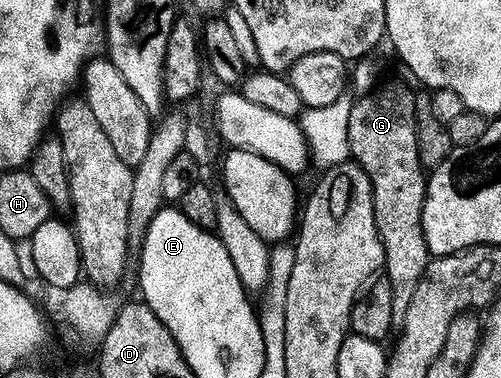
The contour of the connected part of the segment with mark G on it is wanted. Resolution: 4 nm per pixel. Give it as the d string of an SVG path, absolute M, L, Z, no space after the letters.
M382 84L373 87L370 92L357 95L356 100L351 101L348 150L351 159L359 164L360 168L370 178L372 201L374 202L374 222L384 247L382 272L383 275L387 276L392 287L394 317L399 318L406 314L406 306L410 306L410 297L414 294L414 286L418 286L418 278L422 278L430 259L426 238L422 234L422 226L420 225L426 176L418 158L416 97L413 89L408 89L404 84Z

